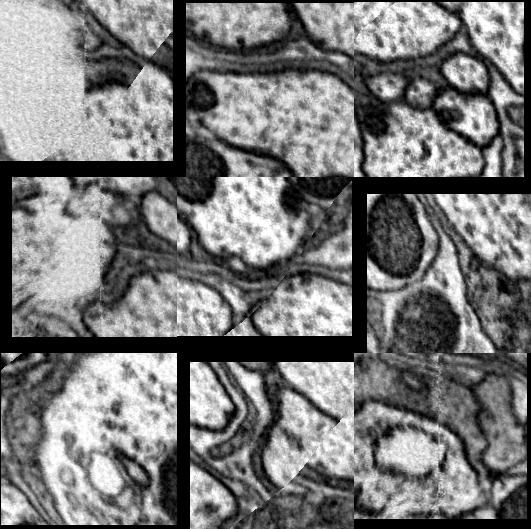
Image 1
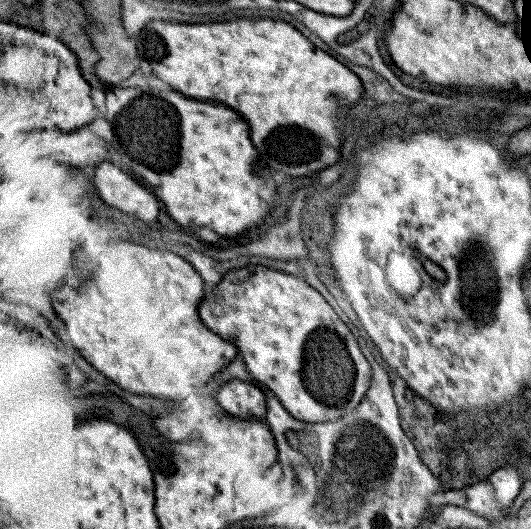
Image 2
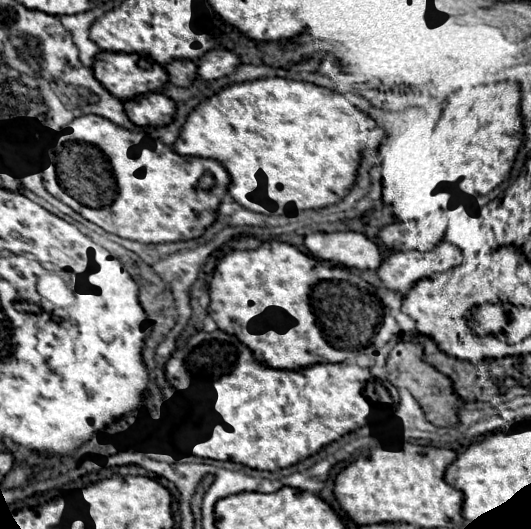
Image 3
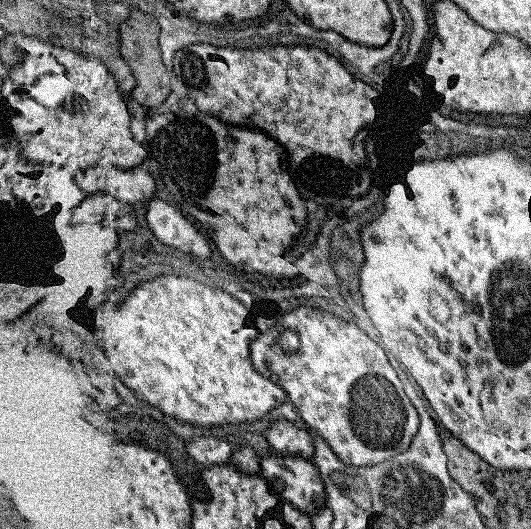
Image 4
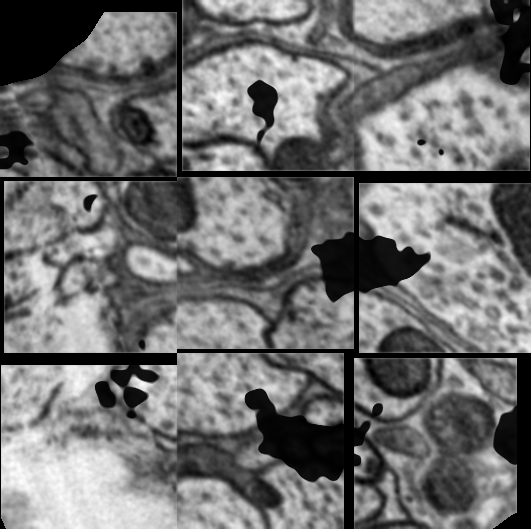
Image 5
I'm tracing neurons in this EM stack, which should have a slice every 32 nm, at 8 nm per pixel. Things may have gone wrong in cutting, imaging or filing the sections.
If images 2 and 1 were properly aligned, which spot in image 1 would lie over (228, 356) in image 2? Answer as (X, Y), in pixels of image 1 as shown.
(452, 29)

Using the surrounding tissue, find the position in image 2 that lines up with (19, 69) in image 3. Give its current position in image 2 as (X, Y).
(343, 490)

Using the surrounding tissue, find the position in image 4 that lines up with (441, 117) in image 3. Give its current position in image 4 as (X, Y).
(34, 306)

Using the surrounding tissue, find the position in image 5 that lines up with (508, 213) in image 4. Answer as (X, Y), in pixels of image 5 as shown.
(482, 124)

